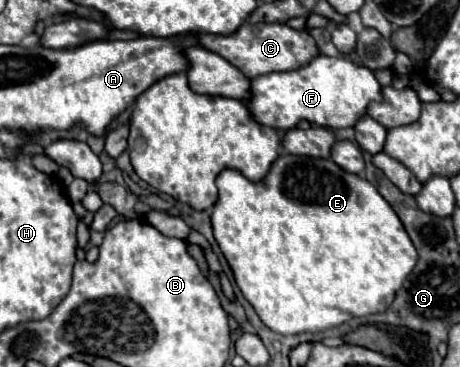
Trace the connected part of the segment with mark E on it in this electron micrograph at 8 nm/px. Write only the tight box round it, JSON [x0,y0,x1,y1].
[212,154,418,334]

